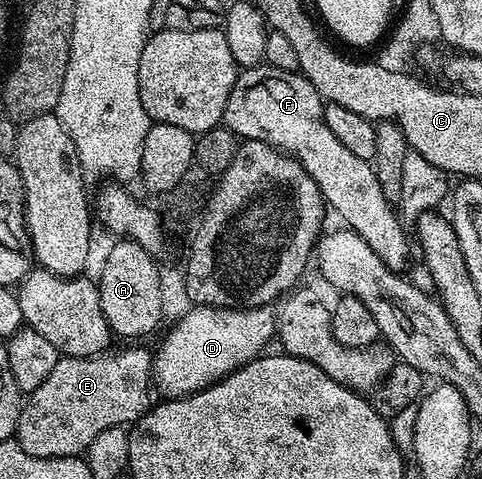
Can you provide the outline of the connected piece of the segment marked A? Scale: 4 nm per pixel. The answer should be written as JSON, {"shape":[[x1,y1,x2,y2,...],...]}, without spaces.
{"shape":[[118,239,104,262,97,283,100,306,112,333,137,338,151,333,163,318,163,284,156,257,135,240]]}

